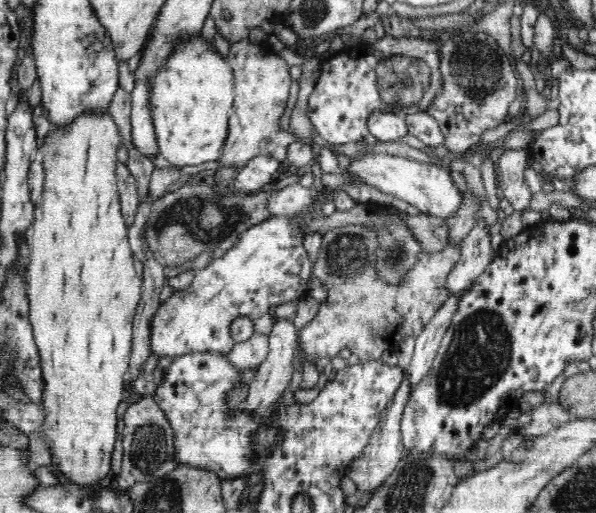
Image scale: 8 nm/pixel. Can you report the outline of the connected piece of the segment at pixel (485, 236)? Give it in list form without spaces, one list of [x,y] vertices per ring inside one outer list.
[[[481,217],[459,244],[460,259],[446,277],[446,287],[451,294],[465,290],[493,262],[496,252],[492,249],[489,228]]]

